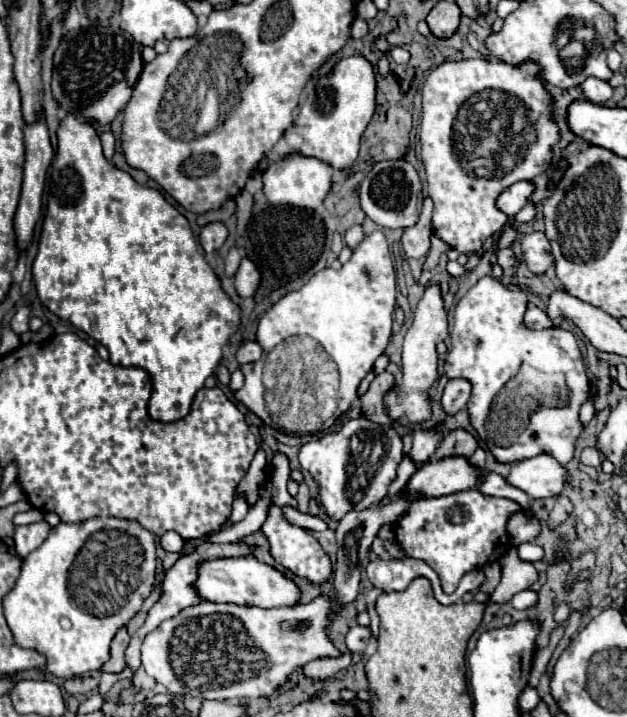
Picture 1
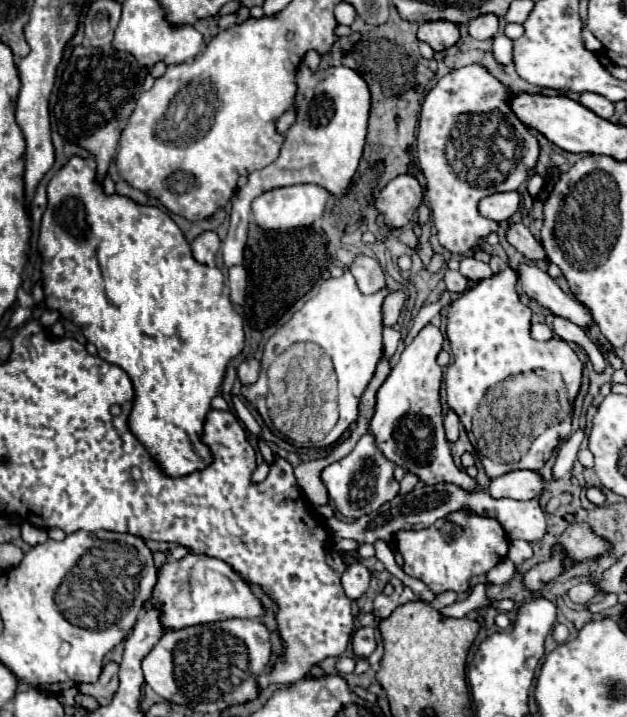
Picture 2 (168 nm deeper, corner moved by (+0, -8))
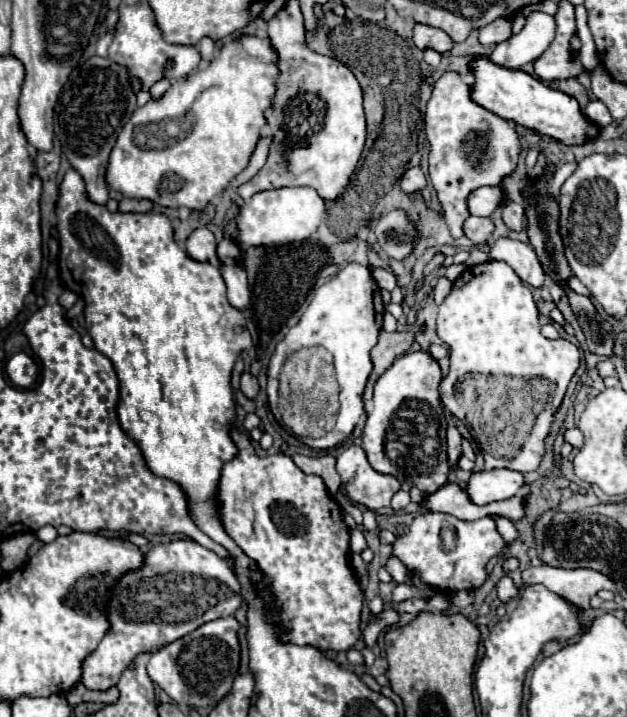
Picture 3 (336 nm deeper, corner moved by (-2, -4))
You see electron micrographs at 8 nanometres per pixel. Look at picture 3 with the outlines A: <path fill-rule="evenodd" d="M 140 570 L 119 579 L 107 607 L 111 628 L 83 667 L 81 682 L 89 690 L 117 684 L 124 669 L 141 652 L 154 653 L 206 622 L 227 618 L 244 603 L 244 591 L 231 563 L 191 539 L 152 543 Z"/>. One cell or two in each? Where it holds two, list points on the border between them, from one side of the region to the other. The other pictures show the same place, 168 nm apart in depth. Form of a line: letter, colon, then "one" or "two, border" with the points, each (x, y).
A: one

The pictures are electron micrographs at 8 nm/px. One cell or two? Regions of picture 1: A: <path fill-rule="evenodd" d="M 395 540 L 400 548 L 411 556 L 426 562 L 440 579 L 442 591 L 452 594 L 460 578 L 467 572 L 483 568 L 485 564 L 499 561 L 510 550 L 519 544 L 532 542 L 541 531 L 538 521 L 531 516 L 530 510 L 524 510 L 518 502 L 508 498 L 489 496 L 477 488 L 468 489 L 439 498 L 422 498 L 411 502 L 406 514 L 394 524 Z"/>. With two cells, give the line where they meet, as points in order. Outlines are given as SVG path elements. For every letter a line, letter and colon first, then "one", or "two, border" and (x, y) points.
A: two, border (523, 510), (517, 511), (507, 521), (506, 530), (512, 545)

